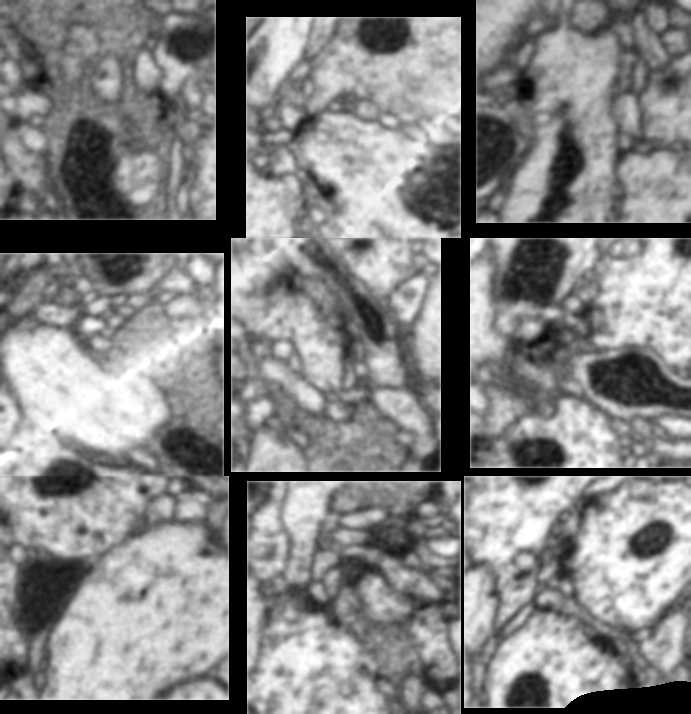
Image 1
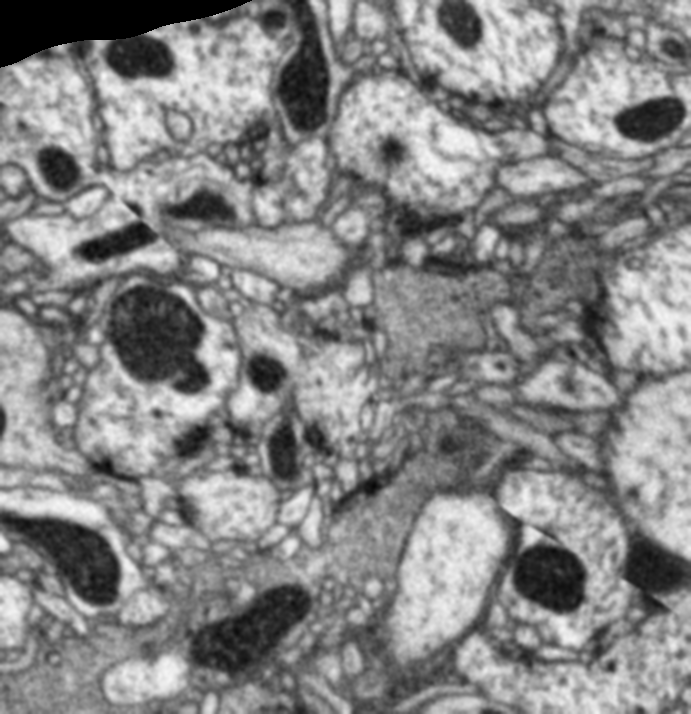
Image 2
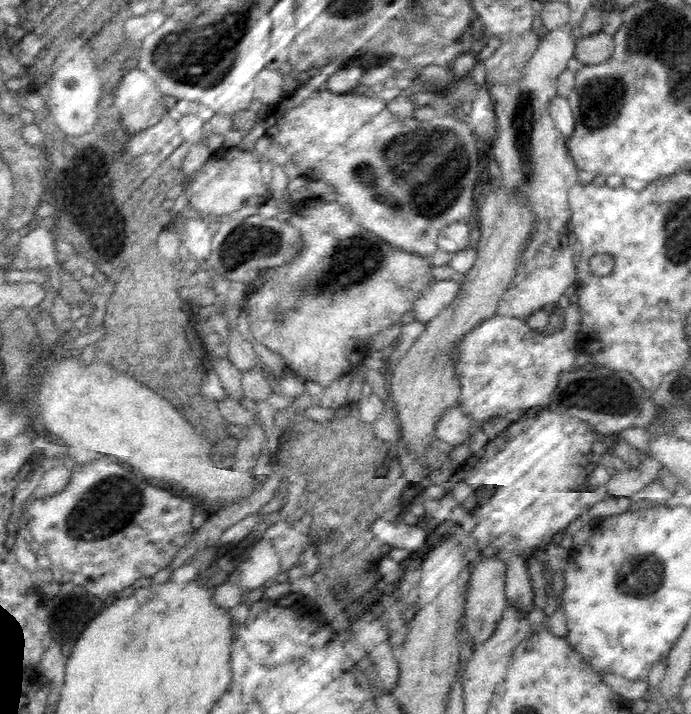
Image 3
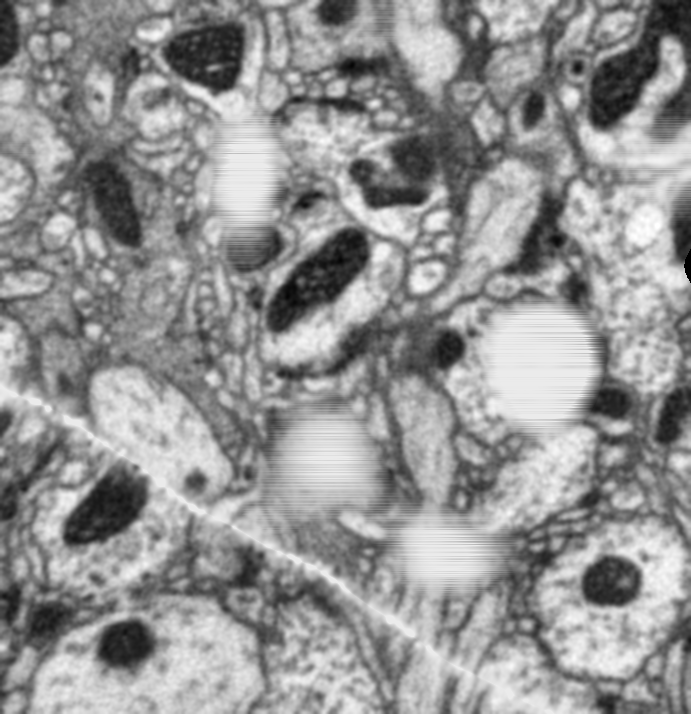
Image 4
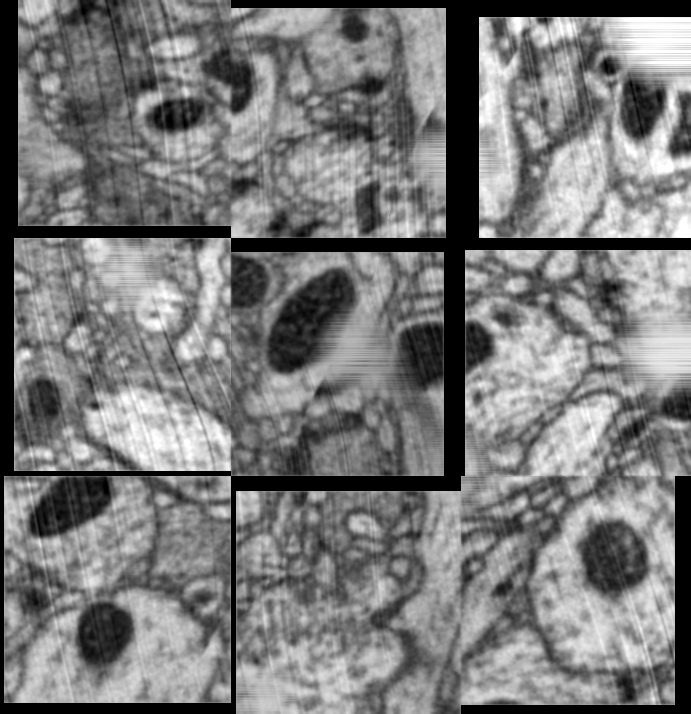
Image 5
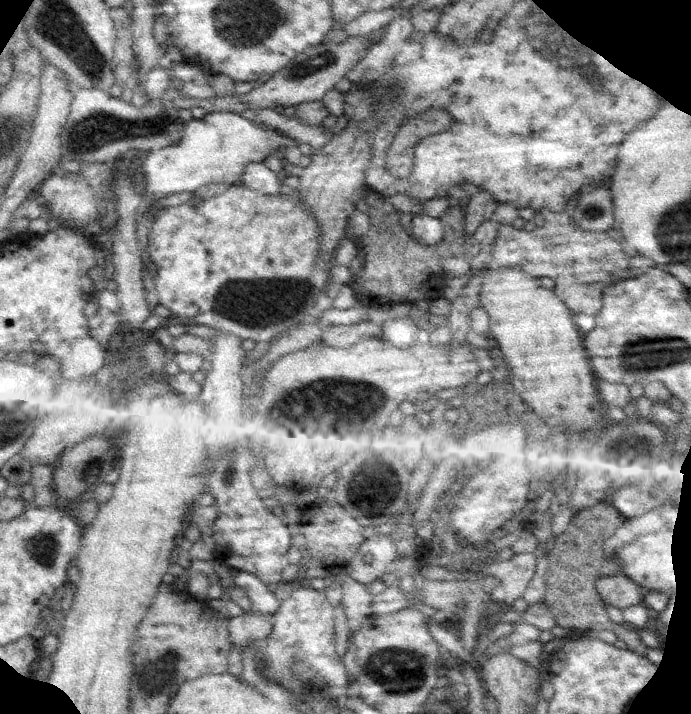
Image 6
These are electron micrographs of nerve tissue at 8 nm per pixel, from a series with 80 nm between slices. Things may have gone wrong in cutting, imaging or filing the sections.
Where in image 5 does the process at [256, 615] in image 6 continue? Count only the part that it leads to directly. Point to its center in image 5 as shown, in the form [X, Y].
[301, 86]

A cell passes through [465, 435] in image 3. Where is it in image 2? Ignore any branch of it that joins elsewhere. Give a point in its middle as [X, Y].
[353, 224]

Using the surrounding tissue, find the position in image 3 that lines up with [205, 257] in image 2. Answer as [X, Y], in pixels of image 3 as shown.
[475, 259]

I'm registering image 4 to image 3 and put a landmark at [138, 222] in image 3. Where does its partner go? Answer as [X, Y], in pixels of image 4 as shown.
[155, 215]

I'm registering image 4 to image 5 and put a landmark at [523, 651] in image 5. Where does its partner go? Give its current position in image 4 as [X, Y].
[518, 665]

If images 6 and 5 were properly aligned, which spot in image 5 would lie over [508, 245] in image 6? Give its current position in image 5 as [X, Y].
[265, 558]

